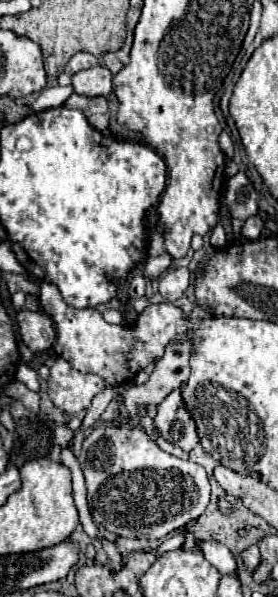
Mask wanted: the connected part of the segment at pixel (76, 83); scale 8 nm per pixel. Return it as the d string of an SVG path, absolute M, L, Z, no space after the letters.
M91 67L91 69L85 69L85 71L79 71L73 75L73 87L75 87L75 93L79 95L87 95L87 97L97 97L97 95L109 95L113 85L113 75L107 67Z

